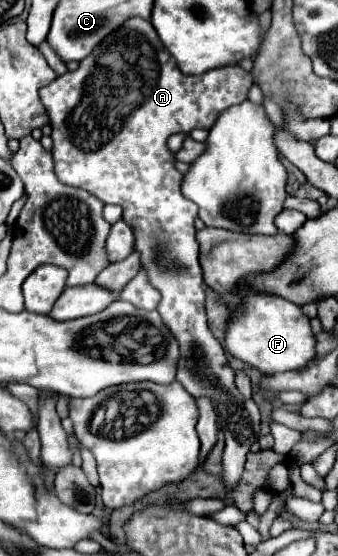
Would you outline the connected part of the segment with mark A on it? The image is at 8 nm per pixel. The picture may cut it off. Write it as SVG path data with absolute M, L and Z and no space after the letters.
M133 17L105 41L101 41L101 45L97 45L93 53L79 63L79 69L67 71L39 91L41 103L53 127L53 163L59 181L71 187L87 189L103 203L119 203L123 207L123 219L135 233L135 251L141 253L141 265L145 267L145 271L151 271L151 285L161 293L157 311L179 343L181 357L177 361L177 381L193 397L211 397L215 405L219 427L225 433L221 477L229 487L239 481L245 465L245 455L259 437L259 409L253 399L245 399L235 387L233 369L227 363L225 351L207 327L205 283L197 259L199 245L195 241L193 225L197 217L197 205L181 195L183 175L175 169L175 153L167 147L167 139L173 133L211 129L221 111L247 99L251 85L251 73L243 71L239 65L217 67L199 77L183 75L175 65L175 59L165 51L153 25L149 21Z

